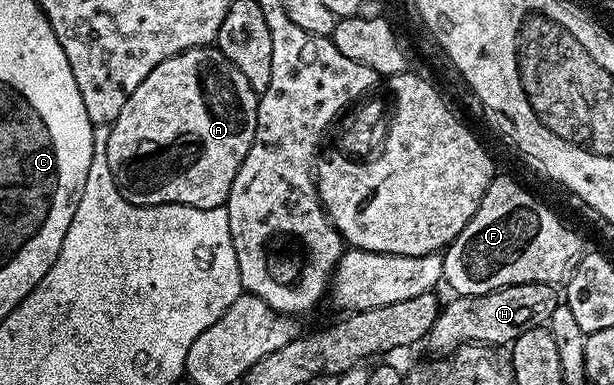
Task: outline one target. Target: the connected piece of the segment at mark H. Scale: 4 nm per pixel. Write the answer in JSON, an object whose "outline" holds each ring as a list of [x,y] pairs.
{"outline":[[[517,283],[497,288],[485,295],[456,295],[449,304],[444,303],[427,335],[427,343],[437,352],[447,356],[462,344],[483,343],[505,346],[531,328],[548,323],[553,310],[561,302],[561,294],[554,285],[547,283]]]}

